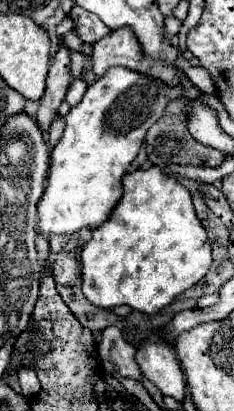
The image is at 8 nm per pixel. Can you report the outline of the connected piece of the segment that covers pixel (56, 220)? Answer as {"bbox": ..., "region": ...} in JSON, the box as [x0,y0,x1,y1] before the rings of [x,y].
{"bbox":[38,67,168,237],"region":[[[110,67],[104,79],[98,79],[94,85],[88,87],[84,99],[66,115],[64,135],[50,155],[50,175],[46,181],[46,191],[38,201],[40,217],[38,231],[44,237],[60,233],[70,235],[80,231],[82,227],[96,229],[108,219],[110,211],[122,197],[120,185],[128,165],[136,159],[140,145],[146,137],[146,131],[160,119],[168,105],[168,97],[164,91],[166,91],[164,81],[152,79],[150,75],[140,75],[138,71],[128,71],[126,67]]]}

